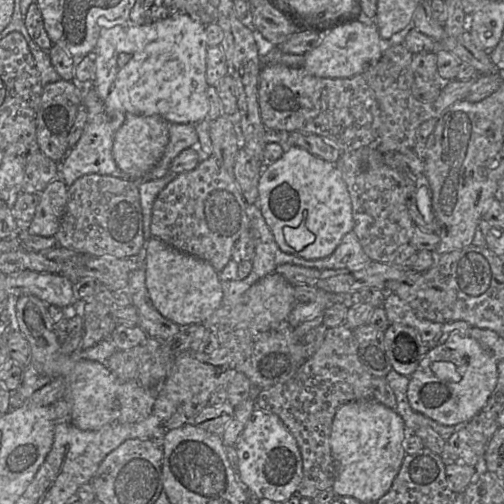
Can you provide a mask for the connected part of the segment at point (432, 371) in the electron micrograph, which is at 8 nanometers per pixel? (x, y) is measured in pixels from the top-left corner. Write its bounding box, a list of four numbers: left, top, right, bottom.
[407,334,498,426]

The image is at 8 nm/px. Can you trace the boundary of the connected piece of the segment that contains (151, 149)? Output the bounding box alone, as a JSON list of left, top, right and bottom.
[113,114,169,181]

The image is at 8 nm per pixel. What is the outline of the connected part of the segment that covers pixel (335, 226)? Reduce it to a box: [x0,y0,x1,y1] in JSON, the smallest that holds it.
[256,146,353,260]

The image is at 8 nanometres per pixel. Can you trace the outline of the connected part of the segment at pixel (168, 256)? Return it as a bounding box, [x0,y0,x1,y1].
[143,238,222,325]

